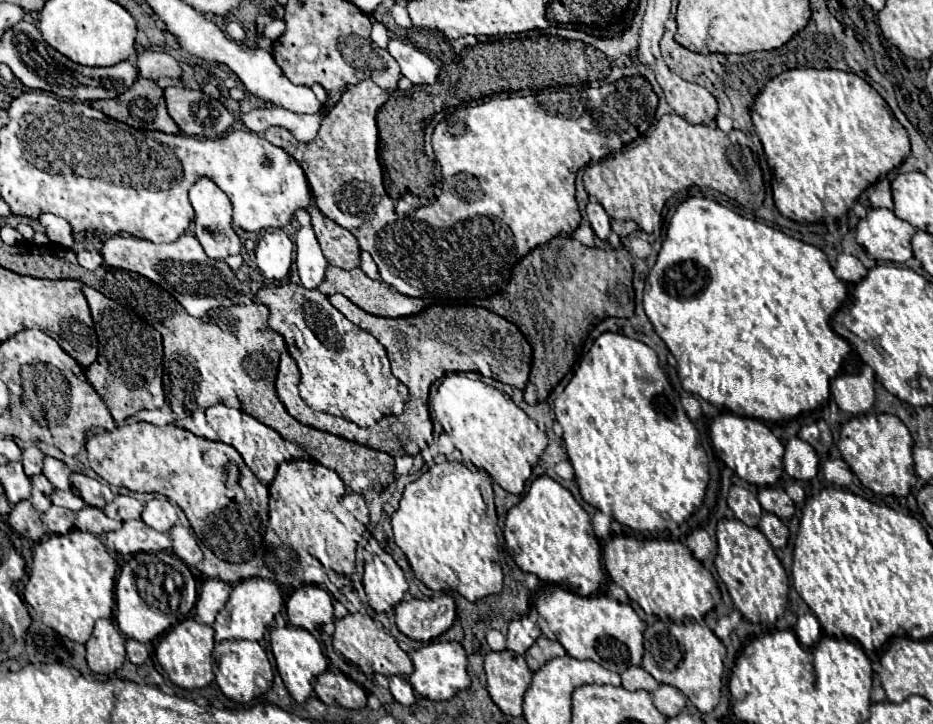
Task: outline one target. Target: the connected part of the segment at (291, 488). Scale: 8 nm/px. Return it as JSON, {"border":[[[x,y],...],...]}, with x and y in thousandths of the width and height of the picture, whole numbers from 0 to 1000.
{"border":[[[314,635],[299,644],[288,671],[288,724],[303,751],[329,760],[361,793],[378,793],[380,757],[395,724],[395,704],[389,685],[372,677],[357,649],[338,635]]]}

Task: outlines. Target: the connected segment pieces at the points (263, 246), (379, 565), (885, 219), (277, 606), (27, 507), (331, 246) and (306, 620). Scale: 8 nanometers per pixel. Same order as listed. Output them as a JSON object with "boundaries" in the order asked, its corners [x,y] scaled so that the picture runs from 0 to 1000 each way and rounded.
{"boundaries":[[[[303,318],[286,320],[278,331],[273,354],[278,373],[286,387],[303,387],[314,362],[314,334]]],[[[415,765],[402,768],[390,780],[389,809],[402,845],[421,843],[436,818],[436,801],[426,776]]],[[[931,287],[927,304],[919,309],[919,334],[940,362],[970,365],[979,356],[976,329],[981,315],[961,301],[951,287]]],[[[267,798],[250,809],[250,818],[241,834],[241,840],[233,848],[228,862],[230,887],[239,884],[282,884],[288,865],[293,865],[295,851],[303,840],[303,823],[295,804],[282,798]]],[[[31,691],[18,693],[10,707],[10,724],[14,732],[18,732],[25,743],[31,746],[44,746],[44,740],[50,735],[50,727],[46,727],[42,707],[33,699]]],[[[331,285],[329,293],[333,296],[335,318],[340,323],[340,331],[344,337],[344,345],[355,367],[363,367],[368,373],[376,373],[385,367],[385,337],[380,326],[359,309],[357,304],[344,298],[344,293],[338,285]]],[[[329,807],[312,820],[308,829],[308,854],[314,865],[333,873],[344,884],[344,865],[357,859],[357,829],[350,815]]]]}

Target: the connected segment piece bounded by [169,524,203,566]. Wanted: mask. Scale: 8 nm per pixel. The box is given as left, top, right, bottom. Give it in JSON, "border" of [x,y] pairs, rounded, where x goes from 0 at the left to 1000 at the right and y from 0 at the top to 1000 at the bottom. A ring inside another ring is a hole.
{"border":[[[188,724],[181,735],[183,746],[185,746],[185,762],[200,779],[200,782],[209,782],[211,776],[218,773],[218,762],[211,754],[211,749],[207,746],[205,735],[200,729],[196,729],[194,724]]]}

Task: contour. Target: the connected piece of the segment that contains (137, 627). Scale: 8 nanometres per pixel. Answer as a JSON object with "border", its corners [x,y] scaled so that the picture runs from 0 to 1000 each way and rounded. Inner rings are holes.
{"border":[[[134,782],[128,793],[123,809],[125,829],[125,865],[128,870],[147,887],[162,887],[173,878],[179,867],[183,867],[192,851],[177,848],[170,840],[158,837],[158,831],[147,818],[147,796],[140,782]]]}

